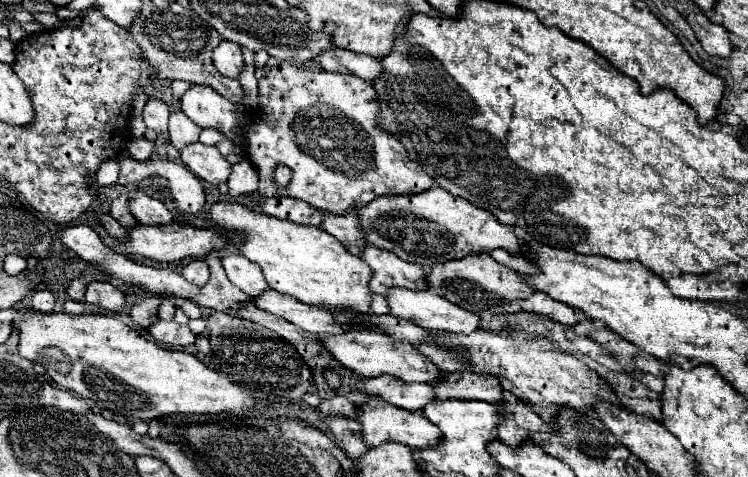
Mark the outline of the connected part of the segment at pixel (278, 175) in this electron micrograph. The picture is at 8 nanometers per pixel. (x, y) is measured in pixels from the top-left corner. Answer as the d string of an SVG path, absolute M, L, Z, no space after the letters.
M279 164L279 166L275 168L275 182L277 182L281 188L285 188L285 186L289 184L291 176L293 176L291 168L287 168L287 166L283 166L283 164Z

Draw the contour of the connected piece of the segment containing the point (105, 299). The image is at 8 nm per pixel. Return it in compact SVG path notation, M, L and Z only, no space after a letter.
M89 282L85 302L103 306L105 310L111 310L111 312L119 312L125 306L125 296L111 282Z

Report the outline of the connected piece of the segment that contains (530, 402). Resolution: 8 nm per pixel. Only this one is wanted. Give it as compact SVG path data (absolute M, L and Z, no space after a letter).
M477 328L471 336L465 334L451 334L451 332L431 332L431 344L421 344L417 350L421 354L425 354L437 368L441 368L441 372L459 372L459 370L471 370L471 372L479 372L479 374L493 374L499 378L501 386L509 392L513 392L519 400L523 400L527 406L535 408L535 412L539 412L539 416L545 422L553 422L555 420L555 412L563 406L571 406L577 410L591 410L595 398L611 398L615 400L615 396L611 394L611 388L607 382L603 382L593 370L589 370L587 366L583 366L583 362L575 356L563 354L555 342L551 338L545 336L533 336L533 338L523 338L523 344L519 344L515 340L515 330L503 328L497 332L491 330L483 330Z

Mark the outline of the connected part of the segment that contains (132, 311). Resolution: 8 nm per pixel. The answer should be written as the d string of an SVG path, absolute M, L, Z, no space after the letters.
M147 296L141 302L135 302L129 308L129 316L141 326L141 328L149 328L155 320L157 320L157 308L161 304L159 296Z

